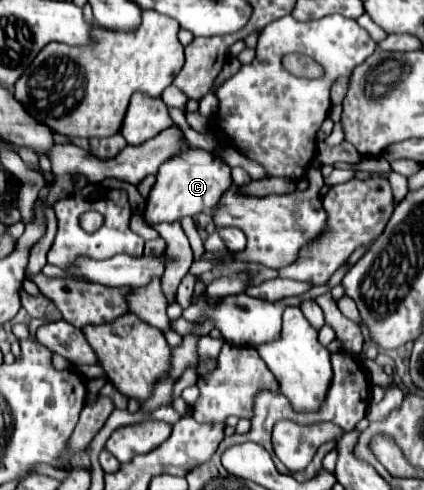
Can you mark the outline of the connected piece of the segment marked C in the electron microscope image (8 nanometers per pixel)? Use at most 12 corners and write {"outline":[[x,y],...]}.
{"outline":[[188,146],[160,166],[144,220],[214,208],[230,166]]}

